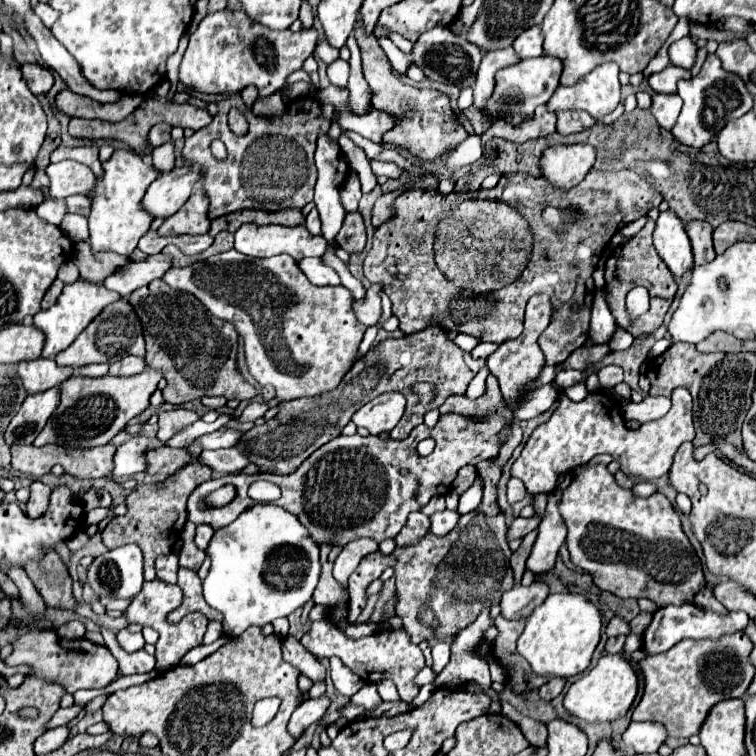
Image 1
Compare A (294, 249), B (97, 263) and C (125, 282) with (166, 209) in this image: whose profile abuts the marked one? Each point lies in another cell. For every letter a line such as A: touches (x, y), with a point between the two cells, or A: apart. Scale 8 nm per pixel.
A: apart
B: apart
C: apart

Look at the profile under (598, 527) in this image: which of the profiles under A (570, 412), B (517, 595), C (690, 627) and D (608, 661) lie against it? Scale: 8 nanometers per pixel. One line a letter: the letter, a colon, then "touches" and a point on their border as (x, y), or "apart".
A: touches (578, 467)
B: apart
C: touches (684, 603)
D: apart

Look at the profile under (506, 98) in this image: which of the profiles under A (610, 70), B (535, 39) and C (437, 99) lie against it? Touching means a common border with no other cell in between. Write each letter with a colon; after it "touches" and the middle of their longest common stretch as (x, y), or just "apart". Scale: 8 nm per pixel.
A: touches (552, 95)
B: touches (532, 57)
C: apart

